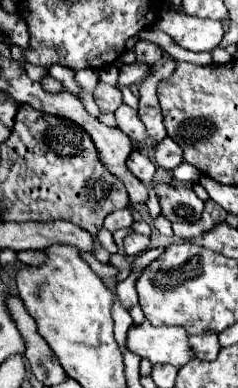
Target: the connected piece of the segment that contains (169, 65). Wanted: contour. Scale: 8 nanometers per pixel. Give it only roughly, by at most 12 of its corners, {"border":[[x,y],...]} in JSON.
{"border":[[166,61],[140,83],[138,117],[156,141],[166,137],[156,87],[174,72]]}

